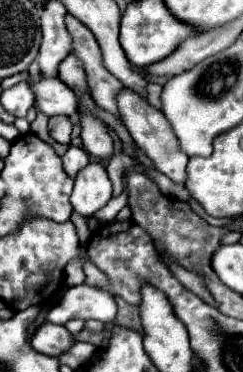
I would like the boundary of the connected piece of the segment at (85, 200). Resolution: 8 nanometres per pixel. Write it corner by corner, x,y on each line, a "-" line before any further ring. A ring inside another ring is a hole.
91,160
91,164
75,178
75,188
71,194
73,212
85,218
93,216
111,200
111,192
113,188
105,166
97,160

